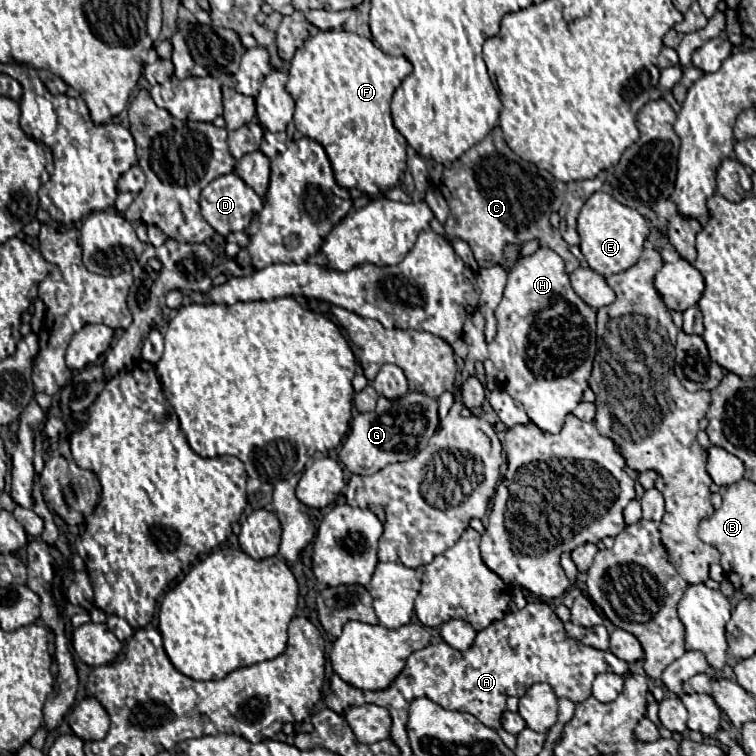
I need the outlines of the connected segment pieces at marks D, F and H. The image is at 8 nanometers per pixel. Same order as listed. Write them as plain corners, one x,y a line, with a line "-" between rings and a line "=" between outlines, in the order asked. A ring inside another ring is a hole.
227,173
227,175
221,175
221,177
213,179
201,191
199,205
201,205
201,213
203,213
205,221
221,235
235,233
235,231
245,231
247,225
251,223
251,219
263,209
261,197
235,173
=
317,31
295,51
287,81
287,91
295,99
295,127
301,135
323,145
341,187
355,187
367,195
379,195
399,183
405,171
407,141
393,125
391,97
409,73
411,63
405,57
387,55
371,39
347,31
=
539,247
533,255
527,255
527,257
519,257
515,261
515,265
511,267
509,271
509,281
507,281
507,287
505,287
505,293
503,293
503,299
499,303
499,307
495,309
495,319
497,319
497,335
493,339
493,343
489,343
489,359
493,361
493,365
497,367
497,377
501,377
501,383
505,387
505,391
515,399
519,401
523,407
525,407
525,413
529,415
529,419
543,431
547,433
559,433
561,427
563,427
563,421
565,421
565,415
573,413
573,409
581,403
581,395
583,391
587,389
587,379
589,379
589,373
591,373
591,365
593,365
593,357
595,357
595,309
589,307
571,287
569,283
569,275
565,273
565,261
551,249
547,247

